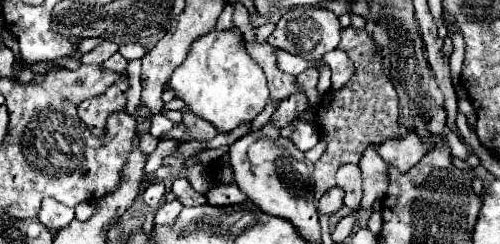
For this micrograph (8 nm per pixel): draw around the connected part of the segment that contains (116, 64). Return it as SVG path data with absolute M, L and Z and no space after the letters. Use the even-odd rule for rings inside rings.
M114 53L108 61L104 61L102 63L106 69L112 69L112 71L116 71L116 73L122 73L122 71L126 71L126 65L128 65L128 59L124 59L120 53Z

